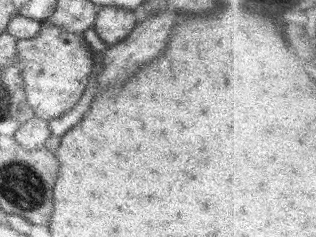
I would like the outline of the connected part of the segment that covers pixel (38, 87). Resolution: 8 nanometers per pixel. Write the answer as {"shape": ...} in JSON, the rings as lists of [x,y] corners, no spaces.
{"shape":[[[43,21],[38,36],[18,39],[16,59],[24,81],[27,104],[38,118],[47,122],[69,113],[81,99],[96,59],[96,52],[82,33],[66,32],[56,24]]]}

